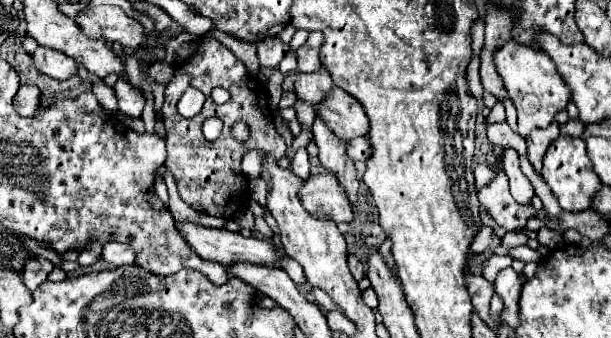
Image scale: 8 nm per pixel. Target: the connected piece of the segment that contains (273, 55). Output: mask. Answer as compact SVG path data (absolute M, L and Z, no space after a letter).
M268 37L268 39L262 39L258 45L258 59L260 59L260 65L266 67L266 69L276 69L280 65L280 61L284 59L288 47L278 39L278 37Z

